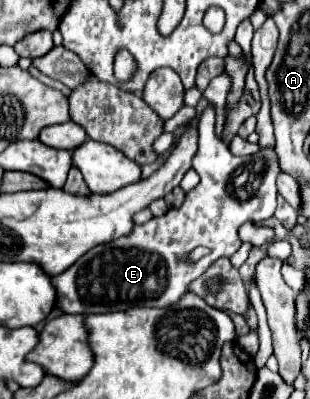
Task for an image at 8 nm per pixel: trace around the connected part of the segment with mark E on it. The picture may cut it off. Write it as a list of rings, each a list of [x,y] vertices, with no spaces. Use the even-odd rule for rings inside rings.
[[[206,108],[198,116],[198,150],[192,158],[192,168],[200,174],[200,182],[196,188],[192,188],[186,194],[184,204],[178,210],[168,210],[160,218],[152,218],[150,222],[136,226],[128,236],[112,240],[108,244],[100,244],[86,252],[84,258],[80,258],[72,268],[62,272],[62,276],[54,276],[52,284],[58,292],[58,302],[56,306],[62,308],[68,314],[106,314],[106,312],[118,312],[126,308],[136,308],[136,306],[156,306],[156,308],[166,308],[176,304],[190,288],[190,284],[200,278],[212,262],[216,262],[222,256],[232,256],[242,240],[238,238],[238,228],[244,222],[252,221],[262,223],[268,218],[272,218],[276,210],[276,178],[280,176],[280,162],[276,150],[270,148],[260,148],[252,156],[234,156],[220,138],[214,134],[214,108]],[[196,246],[206,246],[210,250],[208,256],[204,256],[200,262],[180,262],[180,256],[186,256],[190,248]]]

